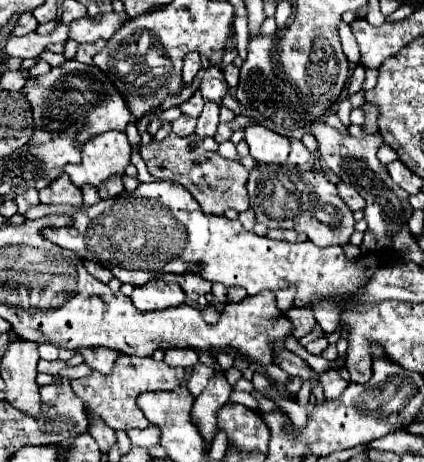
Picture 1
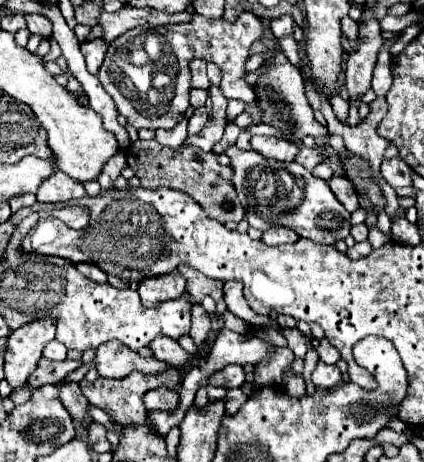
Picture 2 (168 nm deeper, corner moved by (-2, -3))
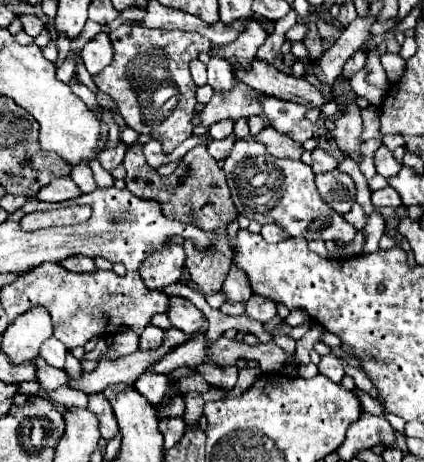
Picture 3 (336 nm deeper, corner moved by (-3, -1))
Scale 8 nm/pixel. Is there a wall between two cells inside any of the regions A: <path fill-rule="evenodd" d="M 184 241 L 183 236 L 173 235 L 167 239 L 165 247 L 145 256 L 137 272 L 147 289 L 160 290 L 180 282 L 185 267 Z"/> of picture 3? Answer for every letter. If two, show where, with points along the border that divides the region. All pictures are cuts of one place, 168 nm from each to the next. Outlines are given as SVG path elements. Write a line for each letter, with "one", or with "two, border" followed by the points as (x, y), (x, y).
A: one

